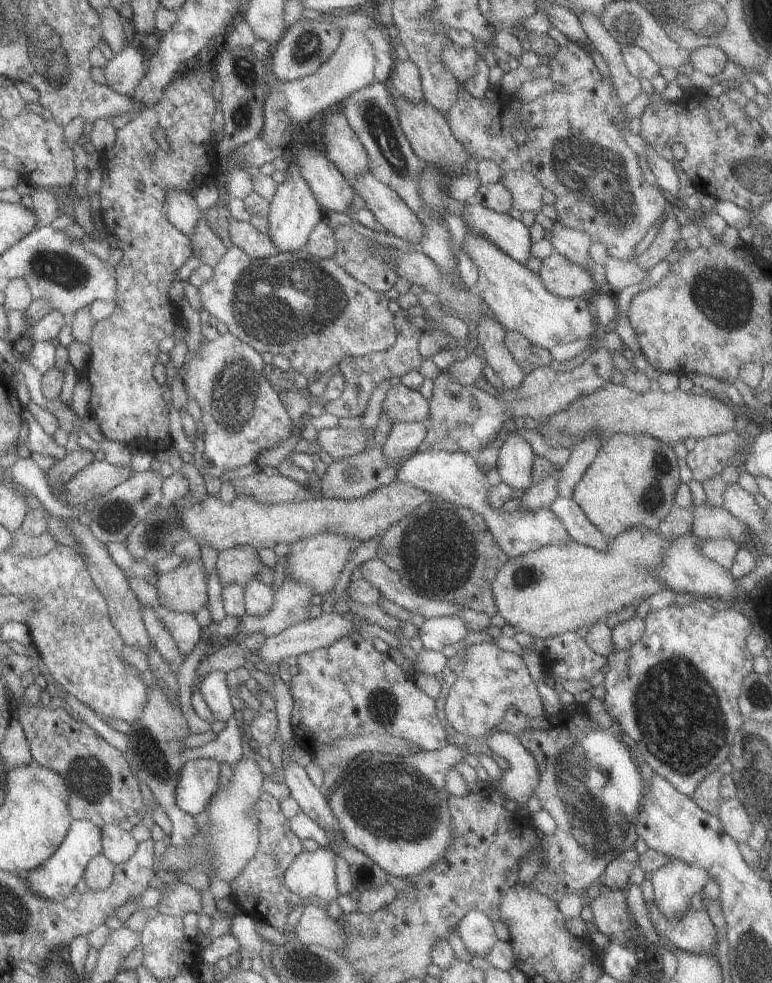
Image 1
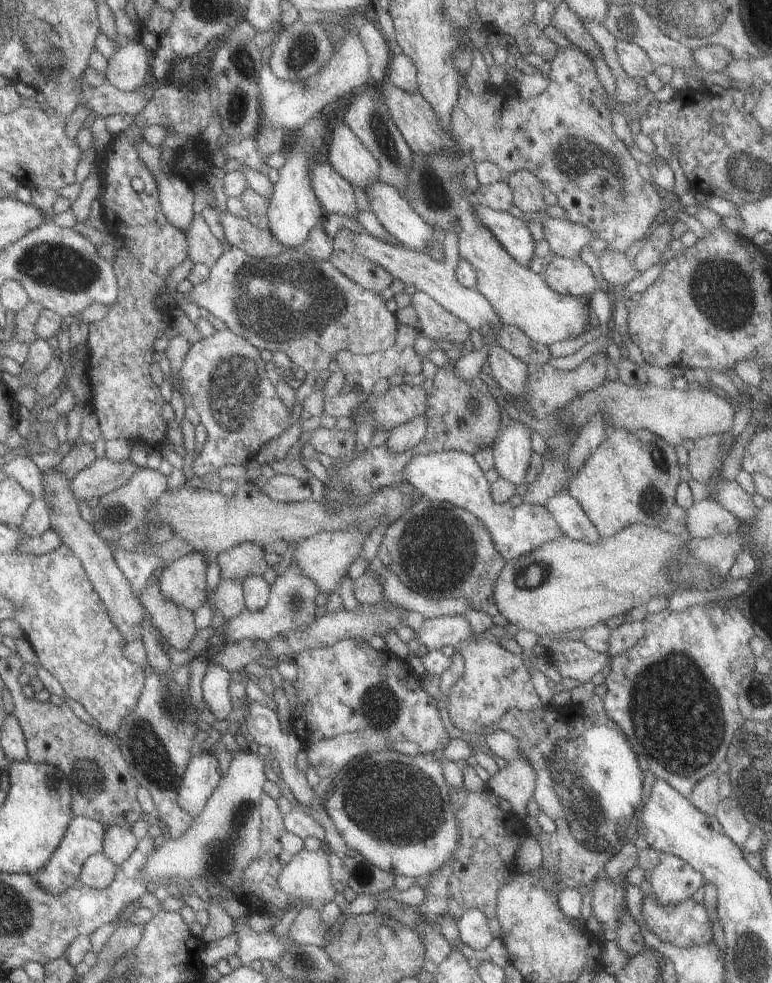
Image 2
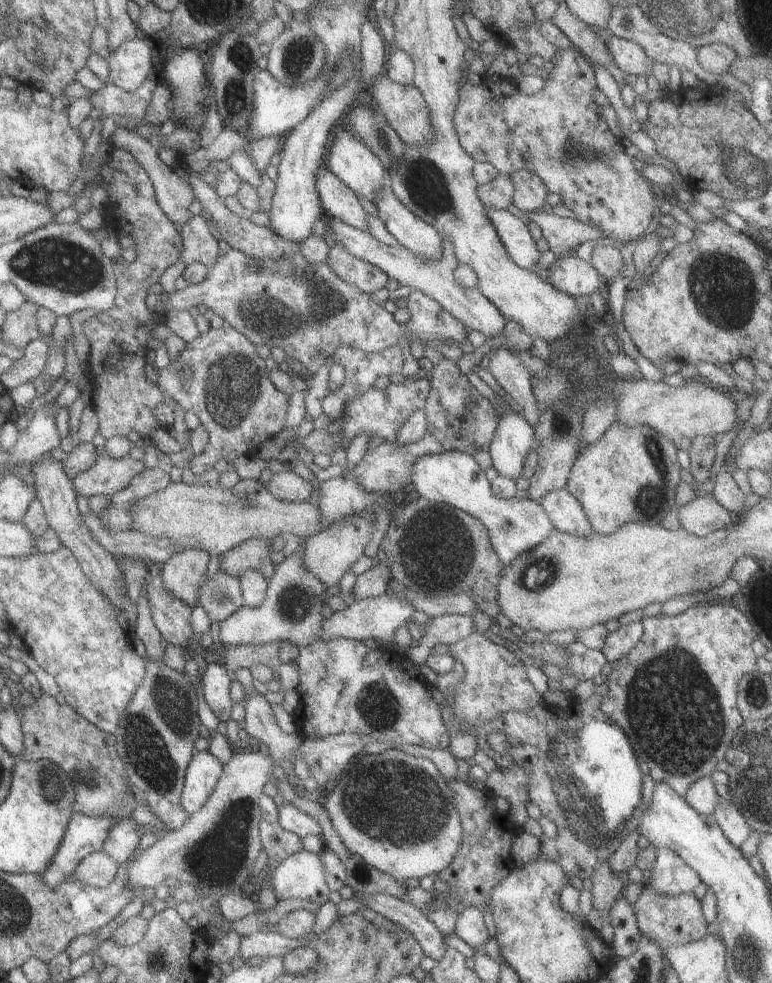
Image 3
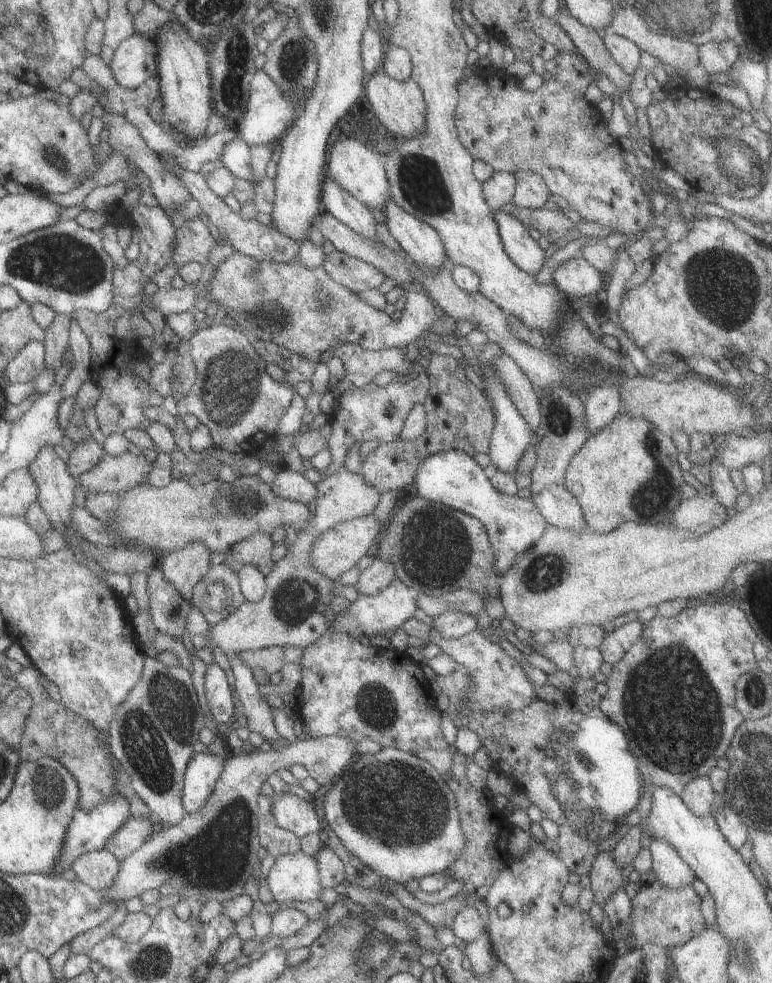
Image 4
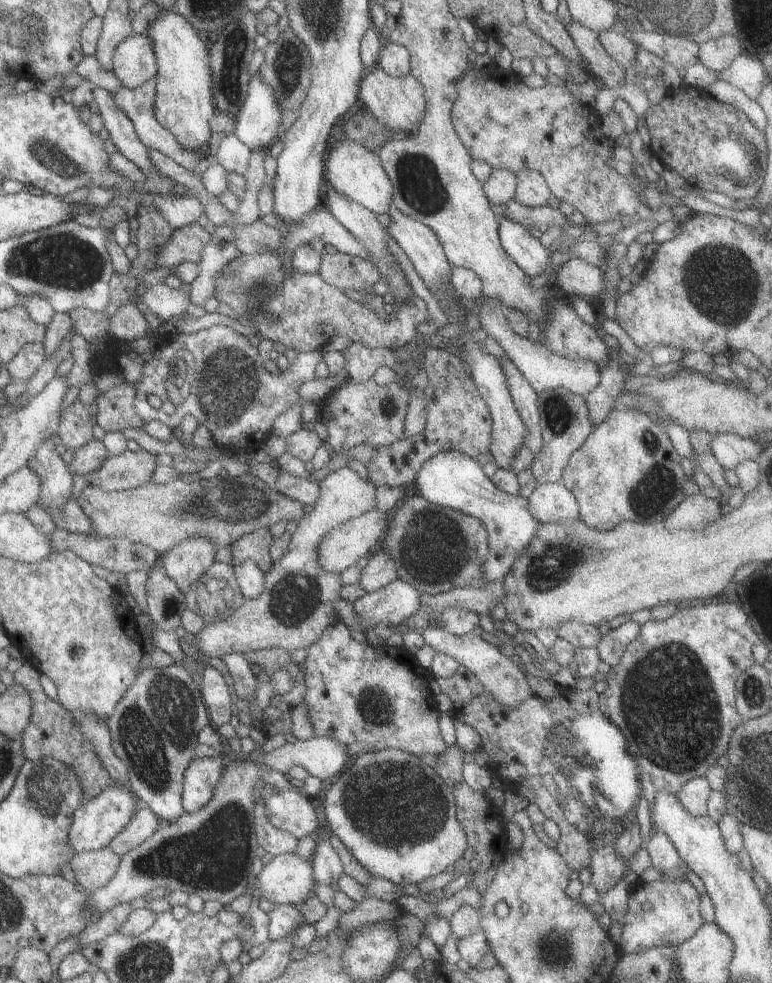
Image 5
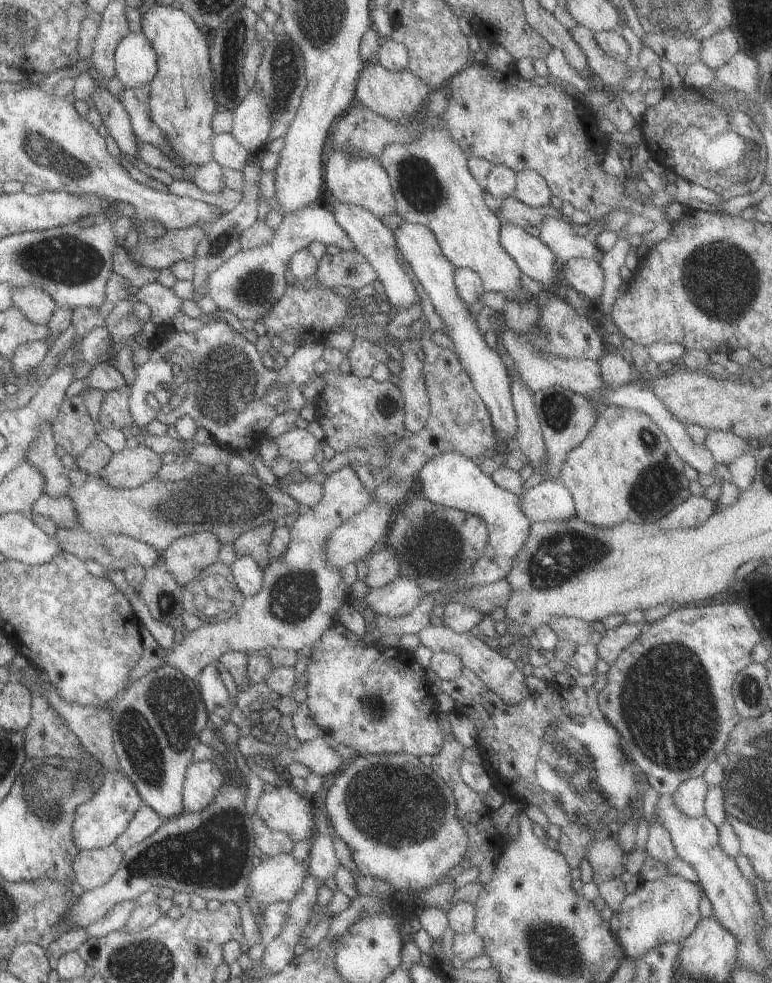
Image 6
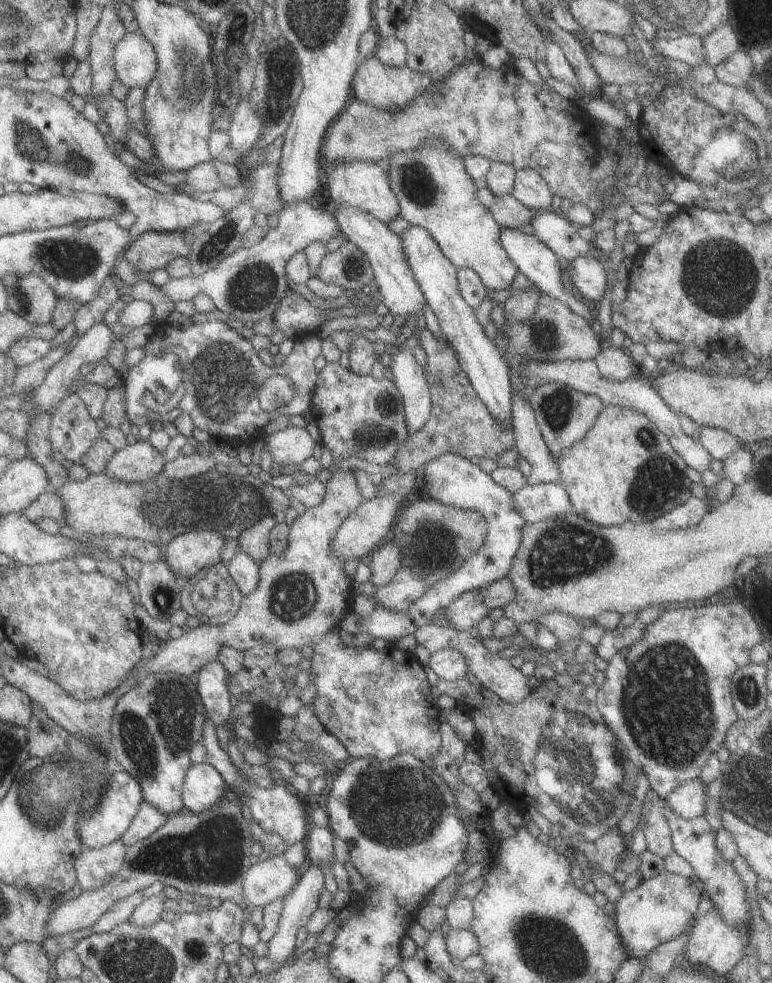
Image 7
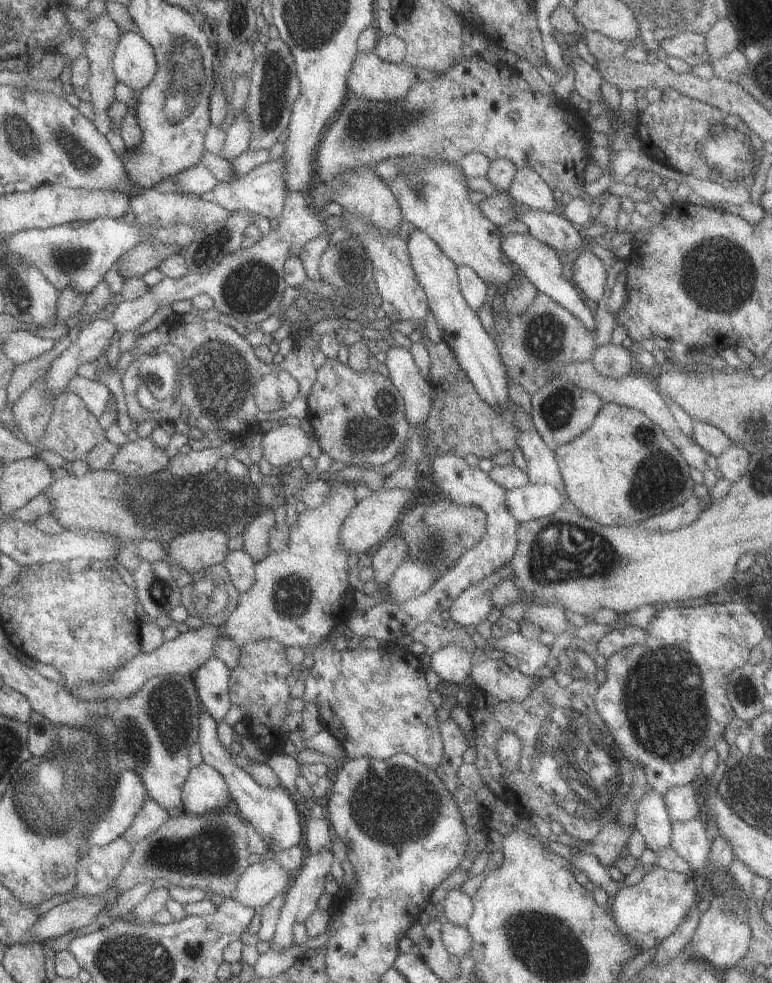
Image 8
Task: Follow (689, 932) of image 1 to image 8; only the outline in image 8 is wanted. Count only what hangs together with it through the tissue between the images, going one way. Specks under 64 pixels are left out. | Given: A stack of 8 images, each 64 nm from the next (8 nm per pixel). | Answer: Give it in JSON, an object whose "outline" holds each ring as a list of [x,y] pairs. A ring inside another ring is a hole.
{"outline":[[[655,865],[648,874],[644,874],[642,880],[635,886],[623,886],[612,900],[612,915],[618,928],[631,940],[636,942],[638,952],[644,950],[652,952],[655,946],[665,938],[673,935],[685,920],[689,910],[697,904],[698,892],[696,891],[695,874],[682,874],[663,869]]]}

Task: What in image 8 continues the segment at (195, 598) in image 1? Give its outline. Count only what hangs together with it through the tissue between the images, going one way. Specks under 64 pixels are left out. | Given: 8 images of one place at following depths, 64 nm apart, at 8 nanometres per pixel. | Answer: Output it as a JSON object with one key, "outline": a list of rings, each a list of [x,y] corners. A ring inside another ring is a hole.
{"outline":[[[201,529],[188,531],[187,533],[174,537],[166,547],[166,558],[170,566],[176,564],[184,568],[188,575],[193,575],[199,570],[222,563],[228,553],[228,541],[230,536],[222,529]]]}

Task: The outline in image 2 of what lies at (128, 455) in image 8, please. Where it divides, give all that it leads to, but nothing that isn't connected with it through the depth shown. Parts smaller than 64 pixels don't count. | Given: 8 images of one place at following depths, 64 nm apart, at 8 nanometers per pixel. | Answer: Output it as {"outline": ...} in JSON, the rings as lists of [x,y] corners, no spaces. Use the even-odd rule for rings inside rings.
{"outline":[[[103,457],[71,478],[69,487],[78,502],[88,502],[91,498],[104,496],[122,486],[138,469],[139,466],[129,460],[112,462]]]}

